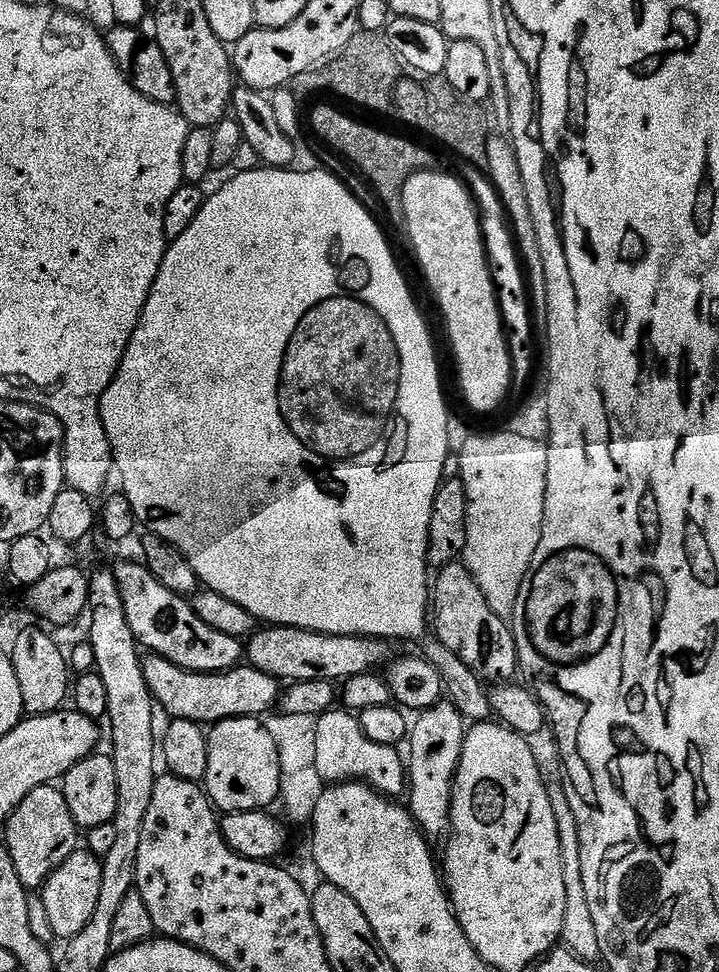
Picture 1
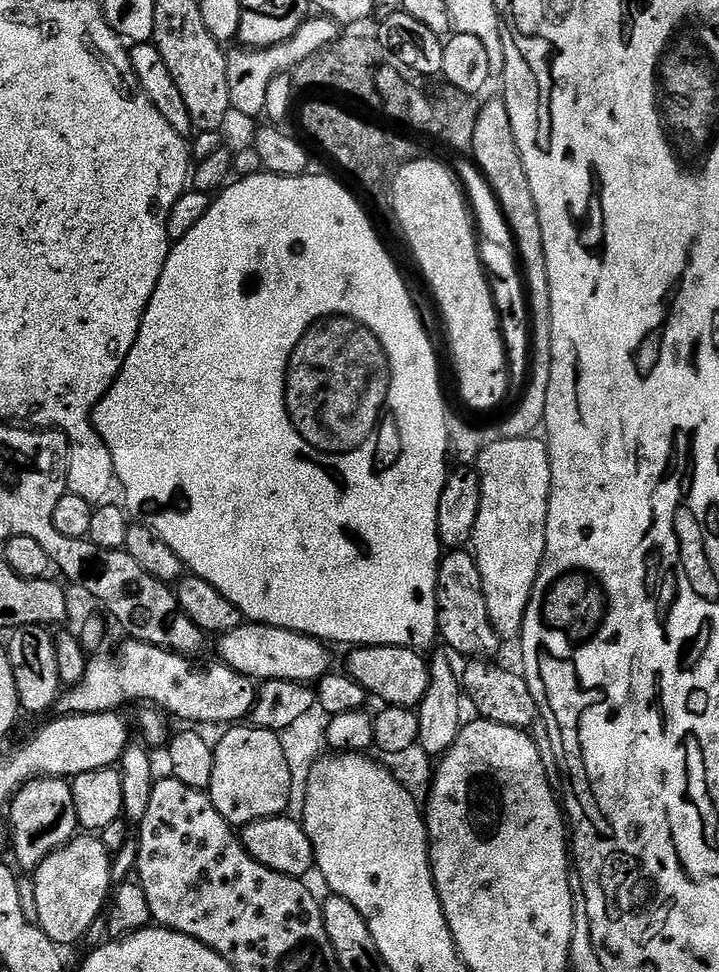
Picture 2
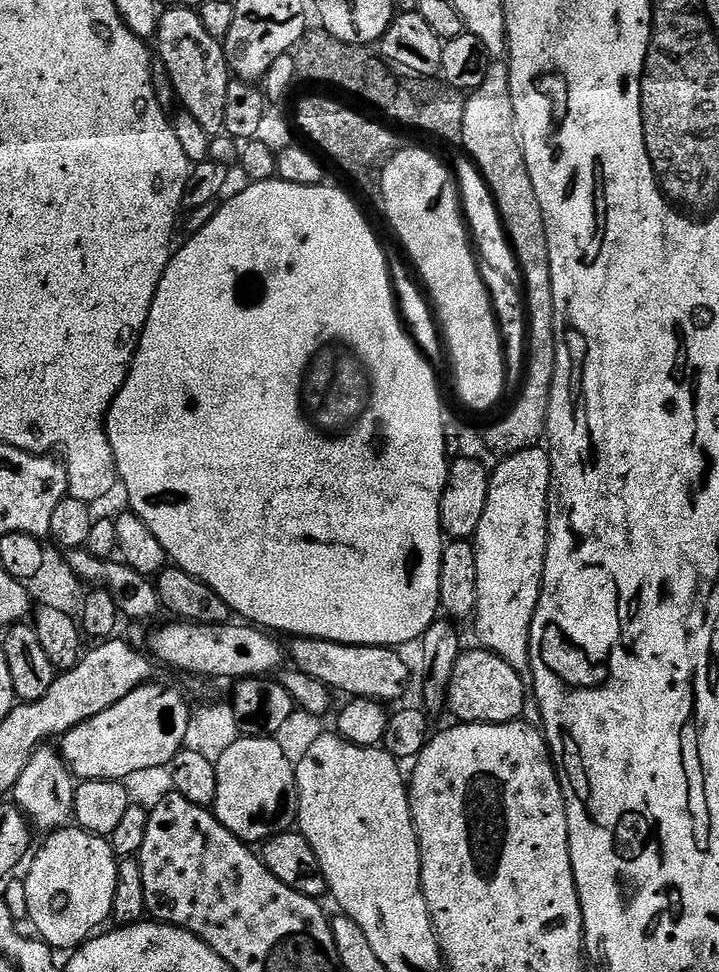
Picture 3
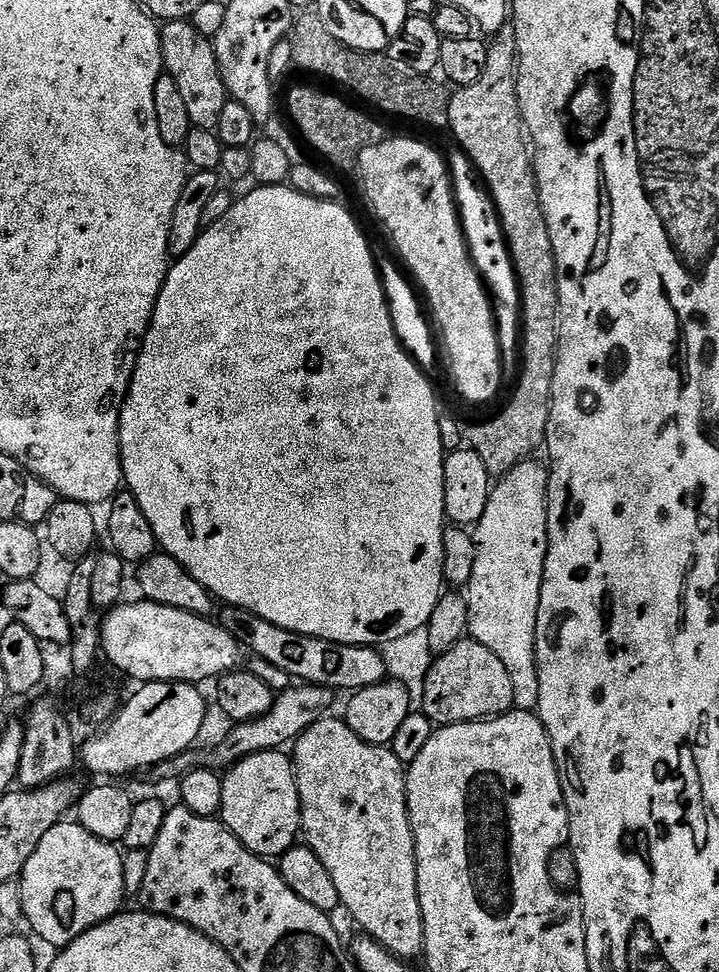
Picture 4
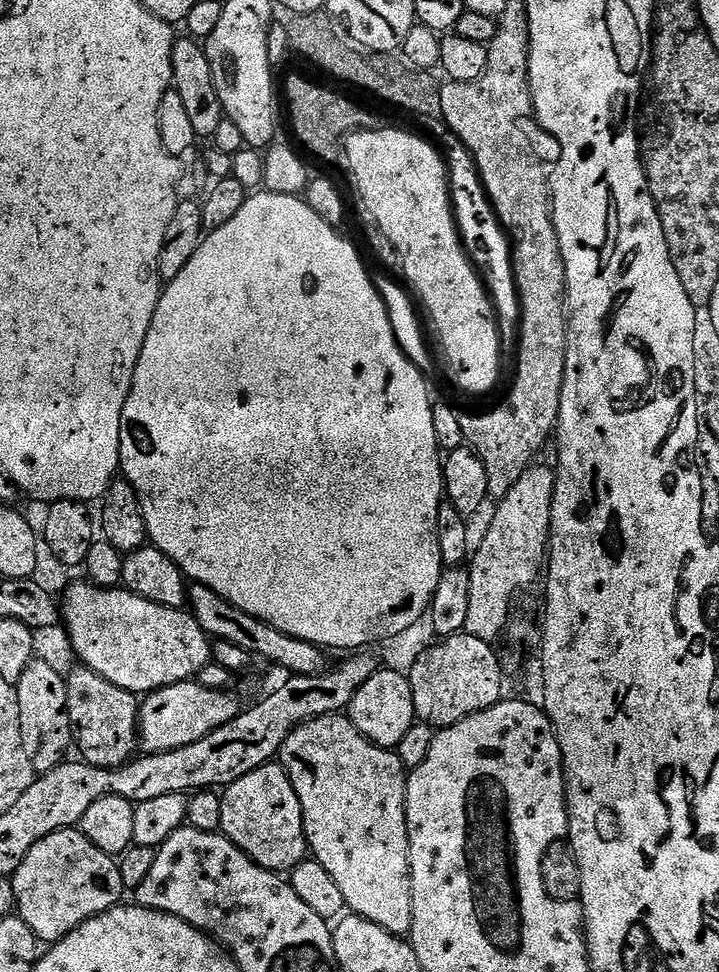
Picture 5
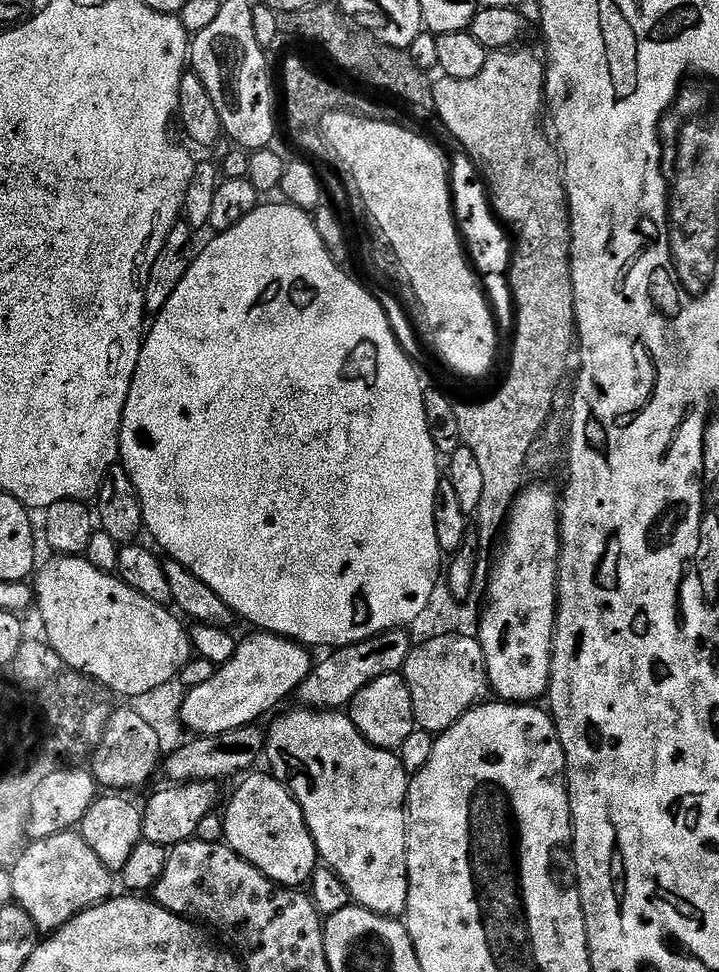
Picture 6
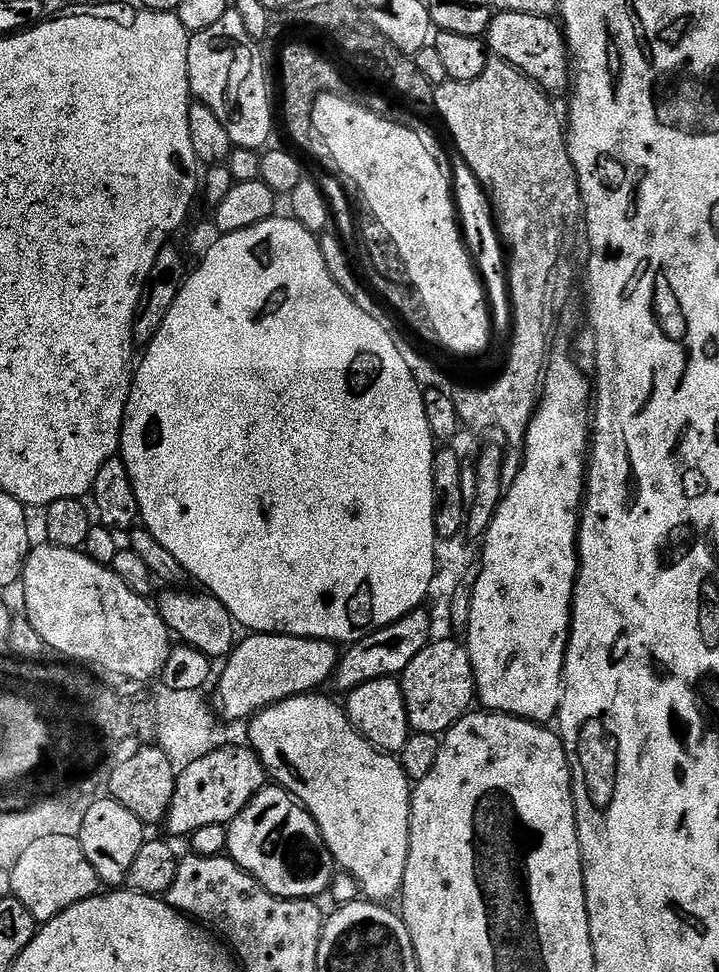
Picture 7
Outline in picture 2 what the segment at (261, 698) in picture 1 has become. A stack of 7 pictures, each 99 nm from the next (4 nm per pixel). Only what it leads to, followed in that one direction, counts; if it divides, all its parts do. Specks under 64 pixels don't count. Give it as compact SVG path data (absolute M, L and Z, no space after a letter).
M128 638L123 642L125 644L117 650L116 656L97 654L89 659L82 682L71 685L58 701L59 711L63 715L85 716L99 712L115 712L123 709L123 704L128 704L131 700L145 700L148 703L145 705L151 706L169 717L177 716L178 719L185 720L188 723L185 725L188 726L200 726L196 724L236 726L251 717L258 687L257 681L253 680L251 676L244 676L238 670L234 670L222 662L200 664L204 662L197 662L195 659L180 655L179 652L171 652L169 648L159 648L141 640Z

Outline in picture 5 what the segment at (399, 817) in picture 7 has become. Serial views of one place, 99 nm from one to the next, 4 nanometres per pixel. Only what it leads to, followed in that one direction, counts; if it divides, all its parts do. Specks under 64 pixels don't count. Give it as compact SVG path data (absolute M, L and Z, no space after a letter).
M344 714L316 716L284 739L278 763L284 767L302 806L308 851L342 889L349 913L366 918L382 930L404 938L411 933L412 876L408 873L408 823L404 813L406 769L395 751L371 744Z

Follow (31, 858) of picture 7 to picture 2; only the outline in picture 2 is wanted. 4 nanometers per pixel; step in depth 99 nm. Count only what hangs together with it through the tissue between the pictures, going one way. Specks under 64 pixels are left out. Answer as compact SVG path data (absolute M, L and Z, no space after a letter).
M92 834L77 835L75 840L72 840L66 846L62 846L54 854L50 854L50 858L46 858L46 862L42 862L34 869L34 876L36 876L36 881L32 884L30 900L31 903L32 900L36 903L35 923L55 944L61 946L72 944L75 940L82 939L84 935L87 937L91 933L92 923L101 919L102 913L109 903L110 893L114 888L110 854L104 848L103 839Z

